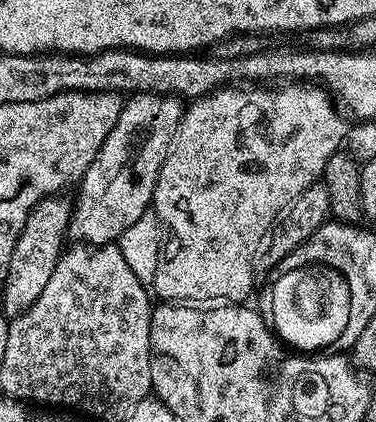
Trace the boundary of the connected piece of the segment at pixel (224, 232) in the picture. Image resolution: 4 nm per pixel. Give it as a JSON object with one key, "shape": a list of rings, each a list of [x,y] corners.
{"shape":[[[288,81],[283,85],[229,85],[211,91],[209,95],[205,95],[202,99],[189,102],[184,115],[180,119],[178,129],[170,141],[166,157],[162,161],[162,169],[158,173],[158,181],[152,198],[152,207],[160,219],[161,228],[167,234],[168,231],[172,234],[169,239],[167,236],[163,240],[160,260],[158,261],[158,273],[154,273],[154,281],[150,285],[155,298],[177,305],[200,305],[203,304],[203,299],[223,301],[228,305],[243,304],[247,300],[244,298],[252,291],[256,252],[261,246],[262,240],[271,232],[280,216],[288,210],[288,206],[311,183],[317,182],[323,176],[326,161],[330,161],[330,157],[341,150],[349,129],[349,124],[344,123],[343,118],[345,119],[345,116],[338,110],[332,96],[323,87],[311,81]]]}

